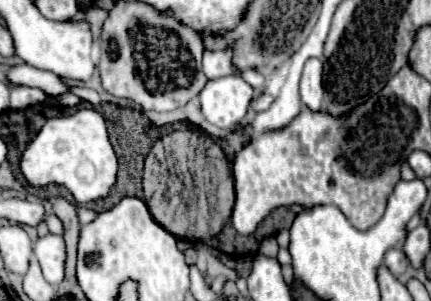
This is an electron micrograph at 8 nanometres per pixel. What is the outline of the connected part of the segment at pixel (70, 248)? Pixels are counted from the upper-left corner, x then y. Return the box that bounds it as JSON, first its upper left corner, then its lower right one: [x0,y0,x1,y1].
[54,197,80,277]

